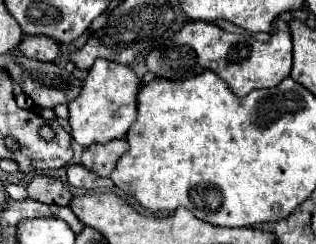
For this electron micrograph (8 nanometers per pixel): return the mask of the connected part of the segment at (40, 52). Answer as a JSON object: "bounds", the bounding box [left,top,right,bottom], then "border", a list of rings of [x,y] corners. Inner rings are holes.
{"bounds":[19,36,59,62],"border":[[[25,36],[19,44],[19,50],[27,58],[43,60],[43,62],[55,62],[59,56],[59,44],[53,38],[47,36]]]}

